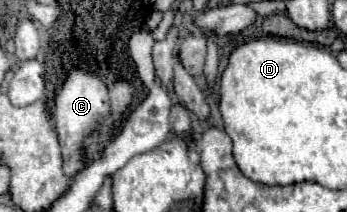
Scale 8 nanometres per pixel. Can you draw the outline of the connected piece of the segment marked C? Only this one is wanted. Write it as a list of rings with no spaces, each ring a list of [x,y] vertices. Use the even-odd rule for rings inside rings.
[[[73,67],[63,85],[55,91],[55,109],[53,109],[53,121],[57,125],[57,133],[59,133],[59,141],[61,141],[61,151],[63,151],[63,159],[65,159],[65,173],[67,175],[75,175],[79,173],[85,163],[83,163],[83,149],[81,149],[81,141],[83,137],[93,131],[99,123],[101,117],[107,115],[109,111],[109,103],[107,103],[107,87],[103,85],[103,79],[99,77],[99,73],[93,73],[91,69],[85,67]]]

